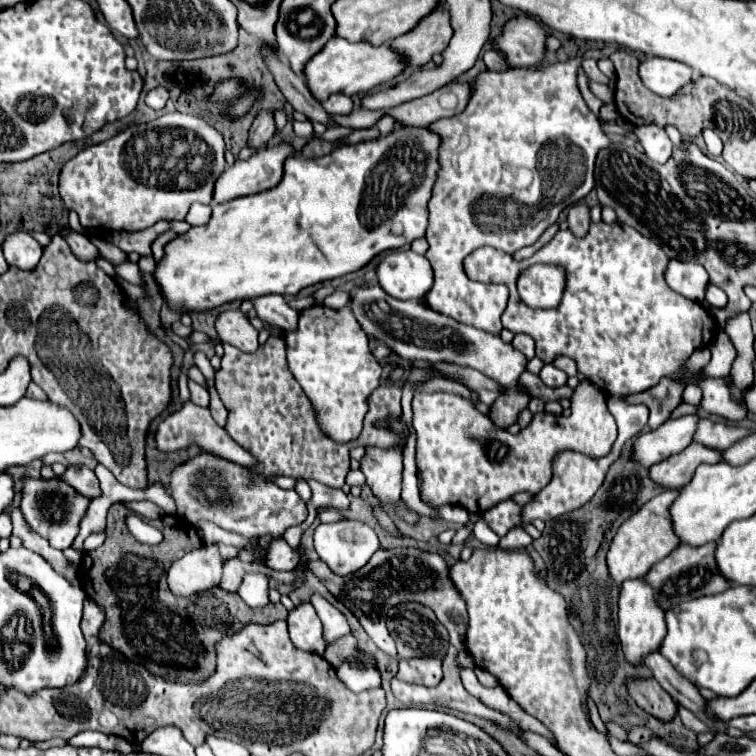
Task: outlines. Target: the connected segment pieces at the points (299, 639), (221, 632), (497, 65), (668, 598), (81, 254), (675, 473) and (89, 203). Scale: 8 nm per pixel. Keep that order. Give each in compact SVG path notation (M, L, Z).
M303 602L295 606L289 612L289 636L291 642L307 652L323 654L325 650L325 638L323 638L323 624L315 612L315 608L309 602Z
M113 504L109 514L109 528L113 528L113 536L105 540L105 544L93 552L83 554L83 564L79 570L81 586L87 590L89 598L99 604L99 608L105 612L105 622L99 632L99 640L103 644L109 644L111 648L123 652L129 660L145 666L151 674L173 680L173 682L201 682L207 680L213 674L215 668L215 644L225 636L225 630L229 626L245 626L249 622L275 622L279 618L287 618L287 610L281 602L277 604L267 604L263 608L249 608L239 594L227 592L219 586L189 596L189 598L179 598L171 594L167 586L167 570L171 562L181 558L185 554L185 546L201 546L203 540L199 538L195 526L189 522L177 518L177 516L163 516L161 520L155 520L153 526L163 532L163 542L157 546L147 546L137 542L131 532L127 530L125 524L125 506L123 504Z
M487 50L487 52L483 54L483 62L485 62L485 66L487 66L489 70L505 70L505 68L507 68L505 60L503 60L497 52L493 52L493 50Z
M717 542L703 544L703 546L697 546L697 548L693 548L689 544L681 544L665 560L657 562L647 572L645 580L649 580L649 584L653 584L653 588L657 590L657 602L661 604L663 610L669 610L669 608L685 602L685 600L719 594L719 592L725 592L729 588L727 578L717 568L715 548L717 548Z
M63 228L61 234L65 236L67 244L71 246L73 254L75 254L79 260L83 260L83 262L95 262L95 260L99 258L99 252L97 252L95 244L93 244L87 236L77 234L77 232L71 232L69 228Z
M693 442L689 448L685 448L679 454L669 456L663 462L657 462L651 466L651 478L653 482L665 486L665 488L683 488L693 478L697 466L701 464L717 464L723 460L723 452L715 448L707 448L703 444Z
M163 114L153 122L129 126L117 136L81 150L73 160L69 160L69 164L65 164L59 180L59 192L65 206L77 212L83 226L91 226L101 232L137 232L151 228L159 220L185 220L193 202L209 204L213 184L217 176L225 170L223 152L223 136L201 118L183 114Z

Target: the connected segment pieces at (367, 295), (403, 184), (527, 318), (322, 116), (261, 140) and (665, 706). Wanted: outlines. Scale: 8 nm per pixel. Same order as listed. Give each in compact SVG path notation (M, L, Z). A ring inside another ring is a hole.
M357 286L351 292L349 308L359 326L363 328L363 332L375 338L377 342L385 344L401 362L407 364L415 360L447 362L479 370L481 374L495 380L503 388L501 396L489 408L489 418L493 424L497 424L497 428L509 428L511 424L517 422L519 412L527 408L531 396L527 388L519 384L519 376L525 372L527 358L517 348L503 342L499 334L491 334L469 324L461 324L451 316L429 310L419 300L397 300L385 294L379 286ZM405 332L417 332L417 336L405 336ZM451 346L459 346L463 350L453 350Z
M397 124L395 130L391 134L379 136L375 140L367 140L367 142L359 142L359 144L341 144L335 146L329 154L321 156L321 158L301 158L301 156L289 156L285 160L285 172L281 182L271 188L265 190L261 194L251 194L251 196L241 196L235 200L229 200L225 204L217 204L213 206L213 216L207 224L203 226L193 226L189 232L177 236L175 240L171 240L165 246L165 256L157 262L157 270L155 270L155 280L161 286L163 296L167 298L167 302L171 304L171 308L181 312L181 323L185 326L192 324L189 311L192 310L209 310L215 306L221 306L225 302L233 302L233 300L251 300L257 296L265 296L265 294L281 294L281 296L295 296L301 288L313 286L317 282L325 282L349 272L355 272L359 268L363 268L371 258L375 258L377 254L385 252L385 250L397 250L405 244L411 244L415 238L425 236L427 230L427 202L431 200L431 192L433 186L437 182L437 174L439 174L439 144L441 144L441 136L437 136L435 132L431 132L429 128L419 128L419 126L405 126L405 124Z
M593 222L583 238L575 238L569 230L559 230L549 244L527 260L513 260L511 254L495 248L477 248L477 252L471 252L465 258L465 272L471 280L481 284L505 282L509 288L503 326L513 334L529 334L537 344L537 356L545 364L551 364L557 356L573 358L579 372L605 392L609 412L619 426L613 452L601 460L588 460L585 455L571 451L557 456L551 484L541 490L533 502L523 506L523 524L535 518L547 522L589 502L593 492L603 484L609 466L621 458L625 442L635 438L647 425L647 407L626 404L625 398L651 388L661 376L677 372L685 362L685 356L713 342L717 326L711 312L701 302L693 302L665 284L663 272L667 262L669 258L653 240L621 222ZM539 262L561 264L569 272L565 300L549 312L533 312L533 308L525 308L525 304L517 300L517 274Z
M263 46L263 56L265 56L267 64L269 64L269 70L273 72L275 80L277 80L279 90L287 98L287 102L297 112L303 112L309 120L317 120L317 122L329 124L329 114L321 108L321 102L315 100L315 96L307 88L305 80L301 76L293 74L293 70L289 68L287 62L277 60L277 56L273 56L273 48L265 48Z
M261 110L255 120L253 120L253 126L249 130L249 146L255 146L255 148L261 148L265 146L273 134L275 134L275 120L273 120L273 110Z
M627 678L625 686L629 696L651 716L669 722L677 714L673 698L659 686L655 678Z

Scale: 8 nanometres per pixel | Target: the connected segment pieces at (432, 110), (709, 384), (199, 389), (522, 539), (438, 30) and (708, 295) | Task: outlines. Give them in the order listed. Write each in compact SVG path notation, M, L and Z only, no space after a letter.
M475 80L445 84L433 94L421 96L417 100L409 100L397 108L391 108L389 112L397 122L429 126L431 122L437 122L439 118L461 114L473 92L473 82Z
M707 378L701 382L703 388L703 412L715 414L727 420L743 420L747 416L747 404L731 396L725 378Z
M189 380L189 390L191 390L191 400L193 400L195 404L199 404L199 406L203 406L203 408L209 406L209 392L207 392L203 386L199 386L197 382Z
M511 528L501 540L499 548L503 550L523 550L533 542L533 538L523 530L523 528Z
M439 8L425 16L413 30L395 38L391 46L397 52L403 52L411 66L423 66L433 58L433 54L447 48L451 36L453 28L449 20L449 10Z
M709 282L709 288L705 292L705 302L709 302L713 308L725 308L727 306L727 294Z

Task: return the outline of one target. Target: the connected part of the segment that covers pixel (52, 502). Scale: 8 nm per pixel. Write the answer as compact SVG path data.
M23 476L23 488L21 488L21 514L29 528L49 540L49 544L57 550L65 550L73 544L75 536L79 534L79 520L83 520L91 498L77 494L73 486L59 478L43 480L43 478L29 478Z

